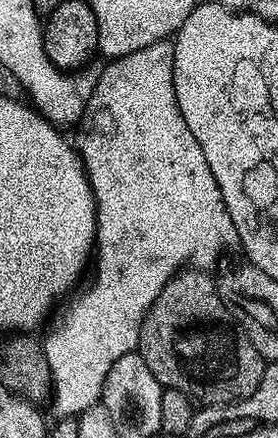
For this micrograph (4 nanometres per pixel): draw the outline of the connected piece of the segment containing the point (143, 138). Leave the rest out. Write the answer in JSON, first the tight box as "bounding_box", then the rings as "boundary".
{"bounding_box":[42,42,238,417],"boundary":[[[159,42],[152,46],[144,46],[144,50],[136,50],[127,56],[119,56],[111,59],[106,69],[98,72],[96,90],[92,90],[92,98],[88,98],[88,106],[84,117],[86,129],[82,132],[82,137],[76,140],[78,155],[82,158],[82,167],[86,170],[86,176],[90,180],[90,189],[94,195],[94,207],[98,209],[98,234],[96,237],[96,255],[92,260],[92,272],[94,277],[90,280],[90,285],[79,291],[73,297],[74,301],[66,308],[66,313],[62,316],[62,321],[55,326],[54,332],[44,336],[42,349],[48,358],[48,366],[52,374],[52,401],[54,400],[55,417],[59,416],[81,416],[84,410],[88,410],[92,405],[99,403],[102,398],[102,387],[104,378],[108,378],[108,370],[112,370],[112,362],[124,354],[135,351],[138,347],[140,330],[152,302],[160,294],[160,290],[166,288],[166,283],[173,280],[175,274],[183,271],[187,266],[199,270],[209,269],[209,264],[214,264],[222,256],[225,248],[235,247],[238,244],[238,231],[232,222],[232,218],[226,209],[224,198],[220,194],[220,186],[208,166],[208,158],[204,158],[204,150],[200,150],[200,142],[188,130],[188,122],[184,122],[184,114],[180,114],[180,106],[174,93],[174,46],[170,42]]]}

